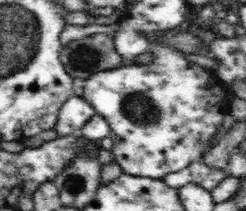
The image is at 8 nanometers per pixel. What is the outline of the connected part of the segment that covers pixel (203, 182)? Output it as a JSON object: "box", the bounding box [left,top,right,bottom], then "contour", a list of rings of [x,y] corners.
{"box":[163,160,230,191],"contour":[[[202,160],[194,161],[178,172],[171,172],[163,176],[163,180],[170,188],[178,189],[186,184],[197,184],[206,190],[212,191],[218,184],[222,184],[226,178],[230,178],[230,172],[225,169],[210,168]]]}

